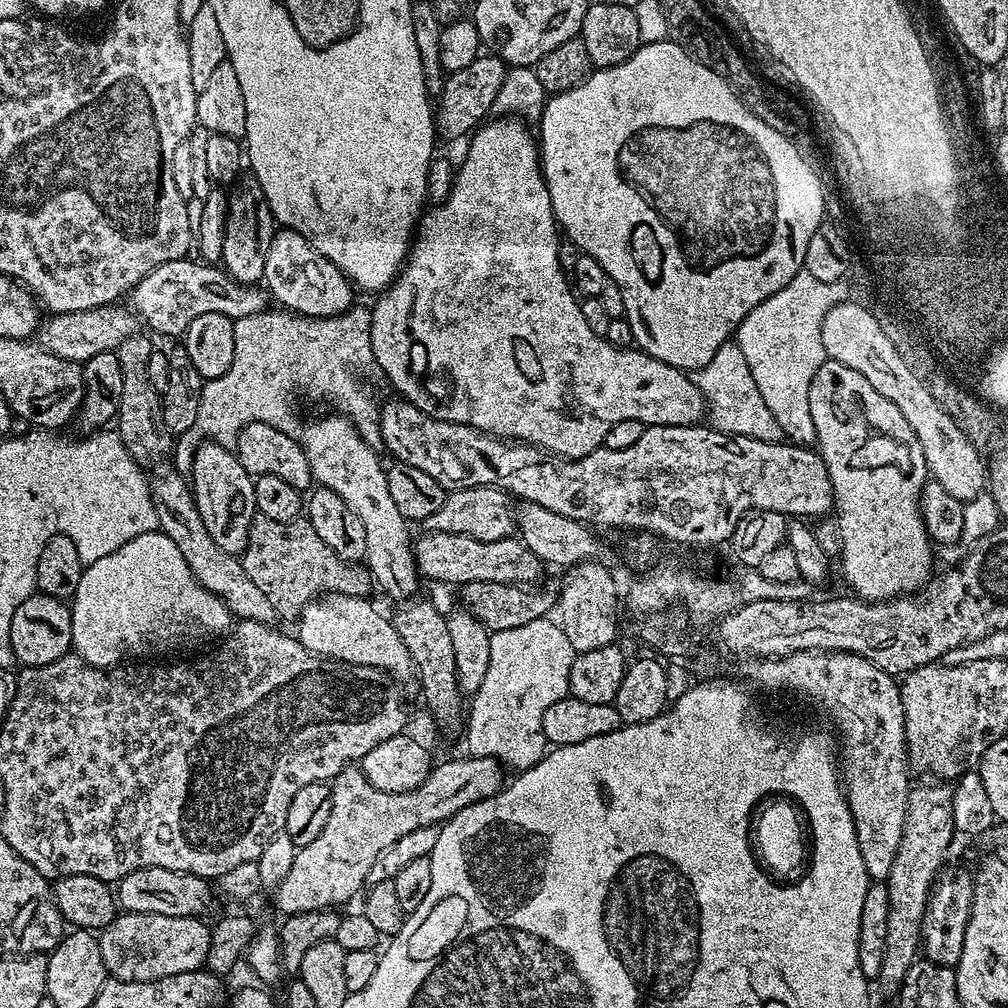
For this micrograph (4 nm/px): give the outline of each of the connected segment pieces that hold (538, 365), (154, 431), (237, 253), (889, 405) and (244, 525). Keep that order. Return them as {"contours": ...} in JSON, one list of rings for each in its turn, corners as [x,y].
{"contours":[[[[496,118],[485,122],[471,133],[467,141],[468,153],[464,161],[456,168],[456,177],[446,199],[438,205],[429,207],[420,217],[420,223],[414,233],[408,258],[399,276],[375,297],[372,310],[372,353],[376,359],[375,367],[388,375],[388,380],[397,388],[403,399],[410,401],[418,410],[430,414],[439,420],[465,424],[477,428],[479,432],[489,432],[501,440],[515,440],[532,444],[535,448],[545,448],[555,456],[565,456],[571,460],[590,454],[601,447],[610,426],[634,418],[645,426],[686,426],[698,424],[705,419],[706,405],[702,390],[698,390],[695,379],[685,369],[675,368],[639,348],[619,348],[607,338],[594,334],[586,317],[580,309],[580,300],[574,291],[566,268],[560,265],[560,240],[556,215],[550,206],[550,190],[544,180],[544,170],[540,167],[538,140],[523,128],[516,118]]],[[[137,334],[126,338],[126,342],[122,342],[122,346],[118,346],[115,351],[118,363],[122,365],[122,402],[118,406],[114,424],[126,450],[141,466],[152,466],[163,461],[167,457],[164,455],[167,452],[169,455],[174,448],[174,437],[166,430],[162,418],[162,394],[154,390],[154,385],[150,382],[148,363],[154,344],[151,340],[153,337],[148,336]]],[[[242,174],[231,185],[228,197],[228,217],[224,223],[222,238],[222,267],[236,280],[259,285],[266,270],[266,250],[270,250],[270,242],[277,230],[277,222],[272,216],[270,206],[266,202],[266,194],[262,194],[262,186],[258,186],[258,178],[251,174]]],[[[825,359],[818,374],[814,374],[814,382],[810,382],[810,418],[814,418],[815,447],[825,462],[833,486],[834,519],[840,528],[838,563],[844,567],[845,582],[859,599],[869,602],[919,593],[934,576],[934,541],[924,525],[920,502],[930,477],[918,434],[910,430],[910,422],[902,418],[902,410],[898,410],[890,398],[882,398],[858,370],[850,370],[850,366],[842,366],[837,360]]],[[[204,442],[197,447],[190,473],[192,497],[202,514],[206,530],[222,550],[233,554],[243,553],[250,538],[252,519],[258,514],[254,502],[254,477],[238,462],[231,447],[215,442]]]]}

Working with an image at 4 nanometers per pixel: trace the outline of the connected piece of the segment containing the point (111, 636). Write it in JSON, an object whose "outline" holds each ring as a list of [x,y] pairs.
{"outline":[[[159,530],[138,534],[114,554],[87,565],[70,607],[71,651],[95,668],[114,668],[126,658],[136,658],[132,656],[160,658],[164,651],[184,648],[195,640],[223,637],[234,624],[228,607],[190,574],[178,546]]]}

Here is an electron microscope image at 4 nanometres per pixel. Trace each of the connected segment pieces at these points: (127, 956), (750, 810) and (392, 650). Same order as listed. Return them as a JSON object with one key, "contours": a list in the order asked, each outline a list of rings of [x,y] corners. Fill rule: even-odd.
{"contours":[[[[124,912],[117,915],[115,920],[98,932],[102,962],[109,977],[122,982],[154,982],[158,978],[170,978],[174,974],[201,971],[207,965],[212,941],[209,925],[204,925],[204,922],[195,916],[167,916],[153,912]]],[[[769,789],[760,792],[760,796],[755,796],[755,800],[751,803],[746,802],[744,832],[750,832],[752,854],[758,858],[758,870],[772,887],[787,892],[791,888],[800,888],[802,881],[808,880],[808,875],[816,869],[816,828],[812,825],[808,804],[804,804],[804,800],[800,800],[796,792]],[[762,814],[764,814],[764,830],[768,830],[768,834],[754,832],[760,830],[762,826],[760,824]]],[[[329,592],[315,600],[311,600],[310,603],[304,605],[298,617],[298,623],[300,623],[298,639],[300,644],[314,654],[327,656],[329,660],[374,666],[375,668],[381,668],[393,678],[408,675],[411,677],[414,669],[410,658],[410,650],[406,650],[402,638],[398,638],[398,630],[392,624],[391,619],[387,615],[383,616],[370,601],[371,599],[362,596],[343,596],[341,592]]]]}

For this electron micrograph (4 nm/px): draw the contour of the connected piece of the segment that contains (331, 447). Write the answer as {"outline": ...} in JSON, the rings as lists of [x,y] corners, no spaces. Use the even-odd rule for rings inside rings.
{"outline":[[[339,414],[324,416],[321,420],[316,420],[313,424],[308,424],[304,428],[302,443],[304,453],[310,462],[312,479],[319,487],[334,490],[354,514],[362,521],[362,527],[366,530],[366,554],[364,560],[366,567],[376,580],[380,583],[380,588],[384,592],[389,592],[396,599],[396,602],[403,602],[417,595],[416,587],[422,584],[422,577],[416,569],[416,554],[414,551],[414,536],[408,533],[409,521],[402,518],[402,513],[398,506],[390,499],[390,486],[388,485],[388,474],[385,465],[380,465],[377,449],[366,446],[358,434],[358,430],[348,420],[348,417]]]}

